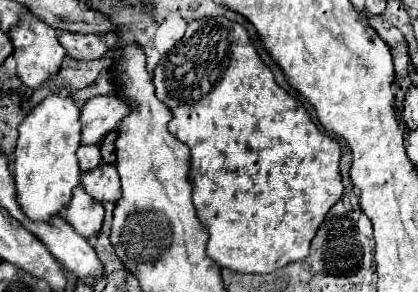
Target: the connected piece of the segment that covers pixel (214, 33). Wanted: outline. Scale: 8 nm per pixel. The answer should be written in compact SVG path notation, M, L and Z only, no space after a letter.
M223 16L217 18L203 18L203 20L193 20L187 24L185 36L165 54L161 56L157 68L153 70L153 84L155 84L155 94L163 104L167 104L173 112L173 120L169 122L169 132L181 140L183 144L189 146L191 150L191 184L193 184L193 206L197 210L197 218L209 232L209 242L207 242L207 256L217 262L221 268L229 268L239 274L269 274L289 262L301 260L309 256L309 244L313 236L317 234L319 224L323 222L327 210L341 198L343 194L343 184L341 184L341 174L339 174L339 158L341 158L341 146L335 142L331 136L323 134L317 130L313 124L307 108L291 96L287 90L283 90L275 78L269 66L261 60L257 48L253 46L247 30L231 22Z

